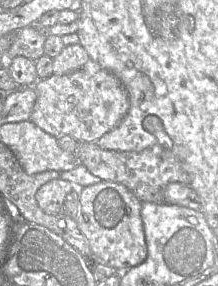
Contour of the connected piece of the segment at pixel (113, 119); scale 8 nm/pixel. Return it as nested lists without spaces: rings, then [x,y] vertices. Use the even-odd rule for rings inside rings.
[[[92,59],[71,73],[38,79],[34,90],[37,98],[30,120],[57,139],[70,136],[80,143],[96,142],[116,128],[130,106],[121,81]]]

